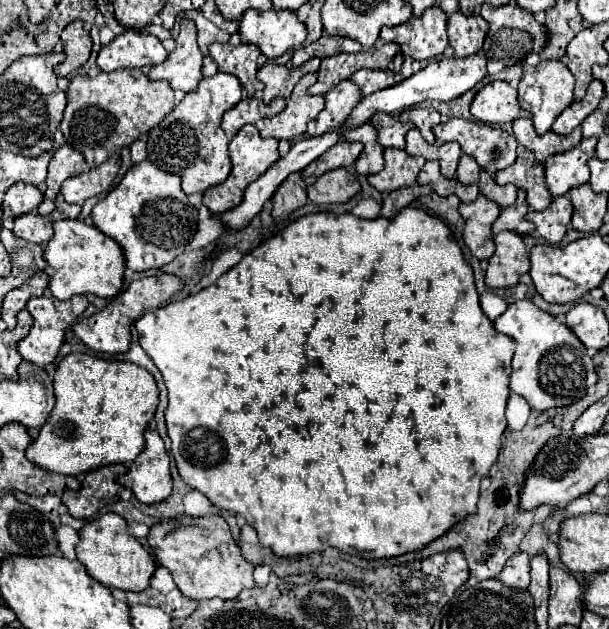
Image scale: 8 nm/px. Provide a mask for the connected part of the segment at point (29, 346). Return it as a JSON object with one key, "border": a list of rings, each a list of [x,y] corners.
{"border":[[[46,296],[30,298],[28,304],[26,304],[26,310],[32,314],[34,326],[30,328],[28,336],[22,338],[20,344],[18,344],[18,352],[22,354],[22,358],[40,366],[40,368],[54,362],[54,358],[56,358],[56,354],[58,354],[58,350],[64,342],[66,328],[70,328],[86,308],[88,308],[88,298],[86,296],[72,296],[68,302],[60,302],[56,298],[46,298]]]}

